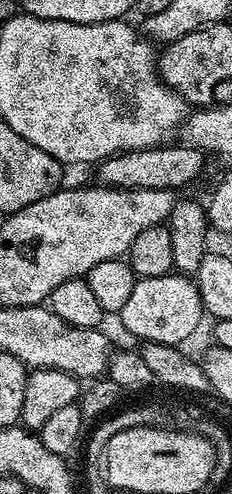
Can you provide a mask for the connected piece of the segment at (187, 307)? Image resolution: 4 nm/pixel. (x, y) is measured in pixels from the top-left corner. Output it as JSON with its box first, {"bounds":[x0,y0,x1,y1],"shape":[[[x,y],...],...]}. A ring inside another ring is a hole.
{"bounds":[118,273,206,345],"shape":[[[169,273],[162,277],[137,278],[134,293],[118,313],[120,323],[139,341],[184,345],[206,319],[202,297],[189,276]]]}

